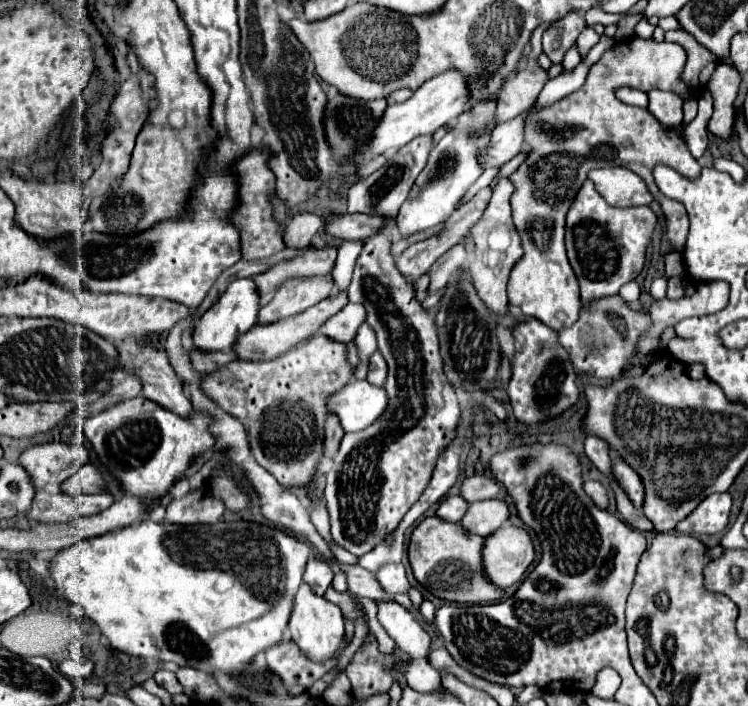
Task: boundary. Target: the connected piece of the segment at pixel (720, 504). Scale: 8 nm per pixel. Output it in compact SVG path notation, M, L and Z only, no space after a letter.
M714 493L708 495L696 511L692 511L686 519L678 521L676 533L686 533L686 535L712 535L720 533L728 525L730 517L730 507L732 507L732 497L730 493Z

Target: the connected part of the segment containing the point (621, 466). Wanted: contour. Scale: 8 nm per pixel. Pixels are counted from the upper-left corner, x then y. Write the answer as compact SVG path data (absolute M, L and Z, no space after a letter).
M616 459L616 465L614 465L614 473L620 481L620 485L626 489L628 497L634 501L636 507L642 507L642 499L644 499L644 489L642 489L642 481L640 477L622 461L622 459Z

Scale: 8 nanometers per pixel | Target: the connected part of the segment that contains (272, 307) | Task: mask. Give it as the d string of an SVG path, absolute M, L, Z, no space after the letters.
M316 275L306 279L288 279L278 287L274 299L258 313L260 323L272 323L290 315L298 315L308 307L320 303L334 291L334 279L328 275Z

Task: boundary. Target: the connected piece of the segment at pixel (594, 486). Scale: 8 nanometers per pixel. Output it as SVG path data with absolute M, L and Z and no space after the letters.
M590 481L590 483L584 483L584 491L586 495L600 507L600 509L606 509L608 507L608 489L598 483L598 481Z

